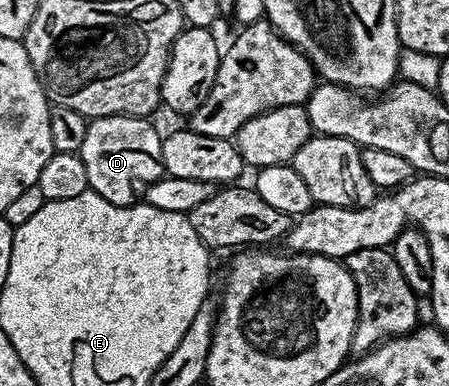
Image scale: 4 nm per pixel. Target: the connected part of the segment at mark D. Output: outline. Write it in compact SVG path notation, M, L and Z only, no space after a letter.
M110 115L88 122L85 141L81 141L77 153L85 165L88 188L105 197L105 201L118 207L130 207L136 202L137 189L163 178L163 135L151 122L141 115Z

